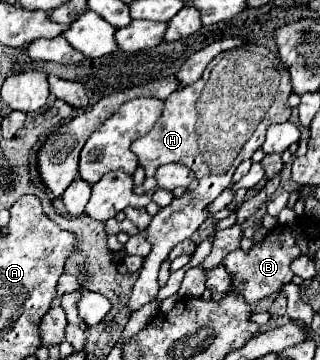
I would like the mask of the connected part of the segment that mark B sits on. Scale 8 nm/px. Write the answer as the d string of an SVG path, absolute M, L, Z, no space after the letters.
M278 224L272 232L268 232L266 240L262 244L256 244L248 254L242 250L234 250L226 256L224 266L232 278L232 292L242 294L246 304L254 304L254 302L278 292L282 284L292 280L290 262L296 256L300 256L300 250L294 244L294 234L290 232L288 226Z

